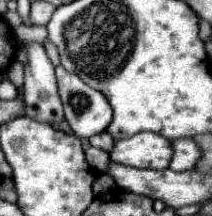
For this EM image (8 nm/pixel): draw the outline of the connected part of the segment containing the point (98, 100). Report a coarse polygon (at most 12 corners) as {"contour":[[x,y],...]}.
{"contour":[[56,67],[64,115],[76,137],[106,131],[112,107],[100,91]]}

